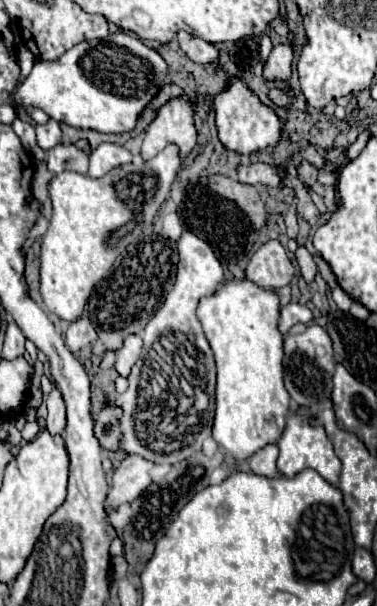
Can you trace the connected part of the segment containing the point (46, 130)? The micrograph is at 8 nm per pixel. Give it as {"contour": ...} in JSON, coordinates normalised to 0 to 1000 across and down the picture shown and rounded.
{"contour":[[[130,198],[125,205],[98,205],[98,234],[114,248],[141,244],[162,234],[162,208],[146,198]]]}

